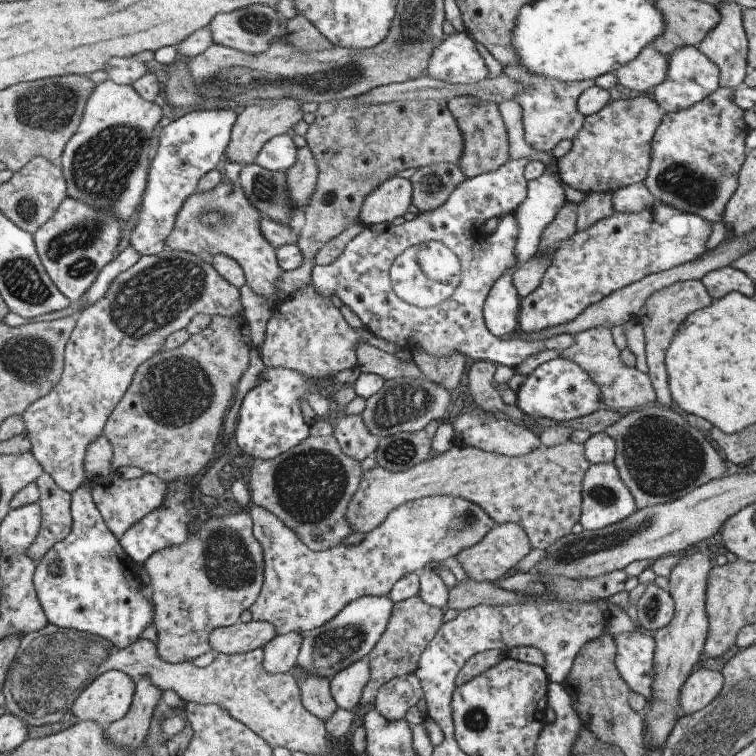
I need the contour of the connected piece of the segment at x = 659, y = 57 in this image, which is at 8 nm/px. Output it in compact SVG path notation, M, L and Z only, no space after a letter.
M650 45L637 53L633 60L622 64L615 72L616 82L633 92L649 94L649 91L661 83L666 75L667 59Z

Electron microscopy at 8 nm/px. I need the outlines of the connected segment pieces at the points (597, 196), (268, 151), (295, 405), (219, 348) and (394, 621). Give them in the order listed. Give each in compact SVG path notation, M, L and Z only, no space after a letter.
M599 191L586 194L581 202L573 205L573 208L576 230L586 229L612 213L612 193Z
M290 133L269 138L257 153L257 166L268 171L285 172L296 159L296 146Z
M264 367L258 376L258 382L256 386L251 388L245 393L241 406L239 406L239 412L237 416L237 423L235 424L235 430L233 436L235 442L241 450L257 459L272 459L277 455L283 454L285 451L292 449L296 444L299 444L302 440L308 437L308 425L303 421L301 417L301 411L299 410L299 404L306 401L309 392L311 390L320 390L329 386L330 384L339 382L339 384L353 386L357 376L359 376L360 370L357 368L342 370L341 372L331 373L324 381L316 383L313 379L306 379L301 373L294 370L281 369L277 367Z
M243 316L212 317L210 323L197 334L171 350L159 350L142 362L133 373L127 390L108 414L102 433L112 448L110 463L116 469L137 467L154 474L162 481L191 479L214 452L217 436L221 434L223 411L235 394L237 383L248 364L250 325Z
M418 594L393 603L384 633L365 656L368 660L369 678L364 684L358 704L365 706L373 703L380 686L392 678L414 672L420 654L443 624L441 621L443 613L444 610L423 602Z

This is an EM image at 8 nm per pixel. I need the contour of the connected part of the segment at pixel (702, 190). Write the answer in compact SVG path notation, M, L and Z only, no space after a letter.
M718 86L709 96L689 108L663 113L649 143L650 161L643 180L654 200L700 216L710 223L721 222L725 203L738 183L738 170L747 151L744 140L749 131L743 122L744 110L732 101L734 90Z

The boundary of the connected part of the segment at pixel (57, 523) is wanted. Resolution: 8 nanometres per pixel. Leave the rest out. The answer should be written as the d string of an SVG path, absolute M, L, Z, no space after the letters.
M43 472L33 483L38 490L36 503L40 508L40 527L26 553L30 560L36 563L53 544L65 538L69 532L72 518L68 491L61 490L55 481Z

